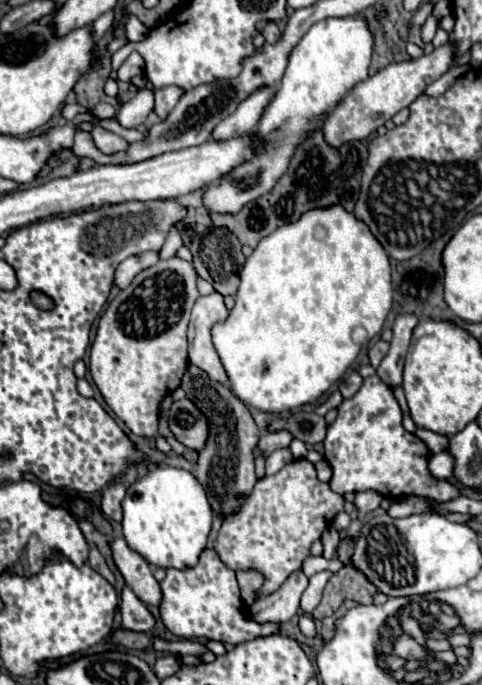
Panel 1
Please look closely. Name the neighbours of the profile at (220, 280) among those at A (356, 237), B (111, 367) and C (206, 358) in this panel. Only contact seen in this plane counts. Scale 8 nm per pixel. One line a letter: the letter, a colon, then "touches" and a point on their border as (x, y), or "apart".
A: touches (239, 276)
B: touches (194, 269)
C: touches (219, 293)

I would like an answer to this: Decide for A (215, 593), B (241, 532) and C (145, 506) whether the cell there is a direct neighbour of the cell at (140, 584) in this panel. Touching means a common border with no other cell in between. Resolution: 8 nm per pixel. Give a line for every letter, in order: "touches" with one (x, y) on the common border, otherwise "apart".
A: touches (162, 594)
B: apart
C: touches (136, 551)

